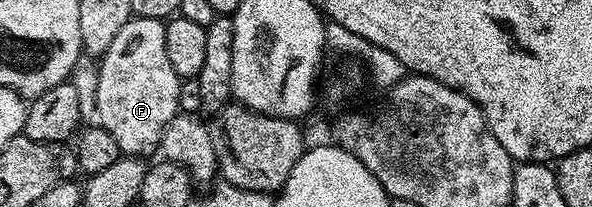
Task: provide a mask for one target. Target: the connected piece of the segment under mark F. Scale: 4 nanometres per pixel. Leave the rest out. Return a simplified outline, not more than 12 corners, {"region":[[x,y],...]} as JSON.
{"region":[[133,16],[99,57],[96,123],[149,158],[179,114],[164,23]]}

